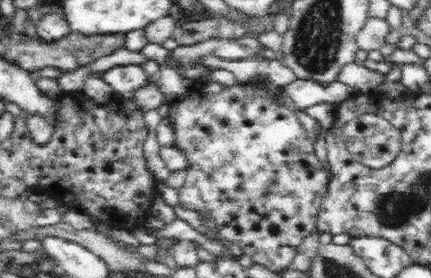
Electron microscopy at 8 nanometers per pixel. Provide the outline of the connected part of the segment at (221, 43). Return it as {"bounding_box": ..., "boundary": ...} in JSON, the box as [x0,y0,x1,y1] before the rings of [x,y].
{"bounding_box":[173,34,266,62],"boundary":[[[244,34],[242,36],[210,36],[202,42],[186,46],[178,45],[173,51],[173,58],[179,60],[192,60],[202,54],[217,54],[228,59],[253,58],[256,61],[266,62],[264,45],[256,35]]]}

